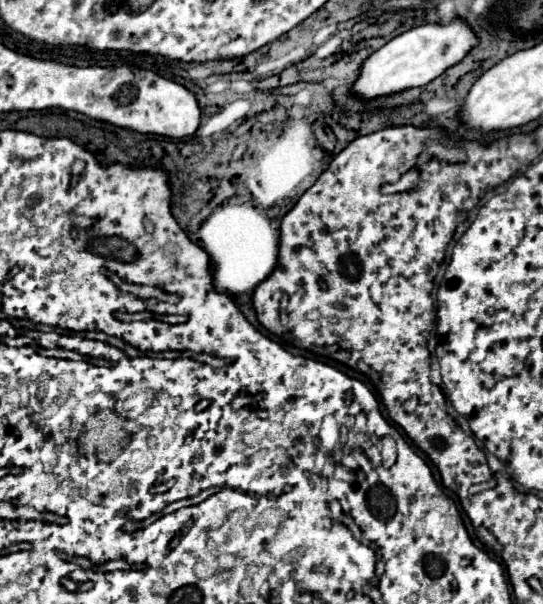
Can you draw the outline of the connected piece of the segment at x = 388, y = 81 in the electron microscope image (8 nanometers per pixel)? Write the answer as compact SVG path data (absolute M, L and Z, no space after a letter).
M454 18L446 24L432 22L416 26L388 44L384 44L378 52L374 52L360 70L360 78L354 84L354 92L364 98L386 96L392 92L400 92L414 86L424 86L444 74L450 66L462 62L466 54L480 44L480 38L474 34L470 24L464 18Z

